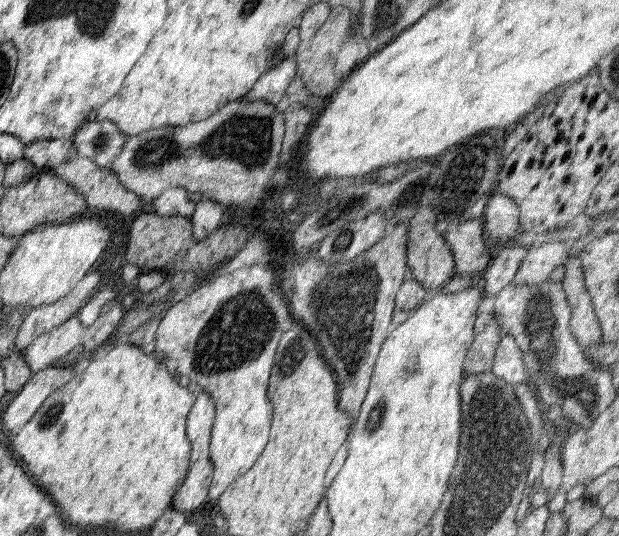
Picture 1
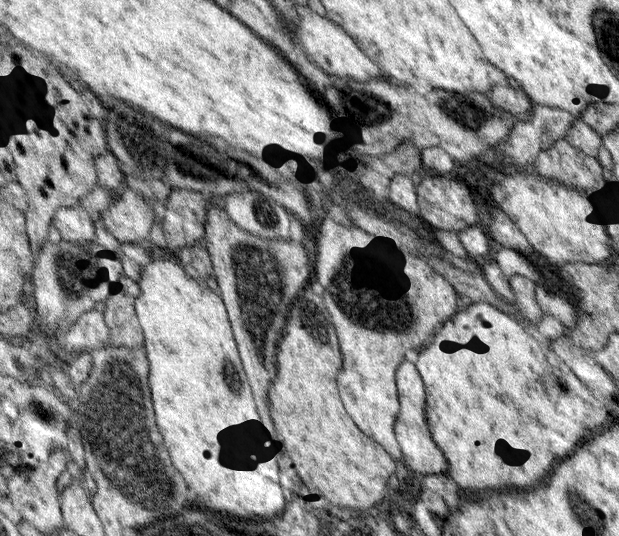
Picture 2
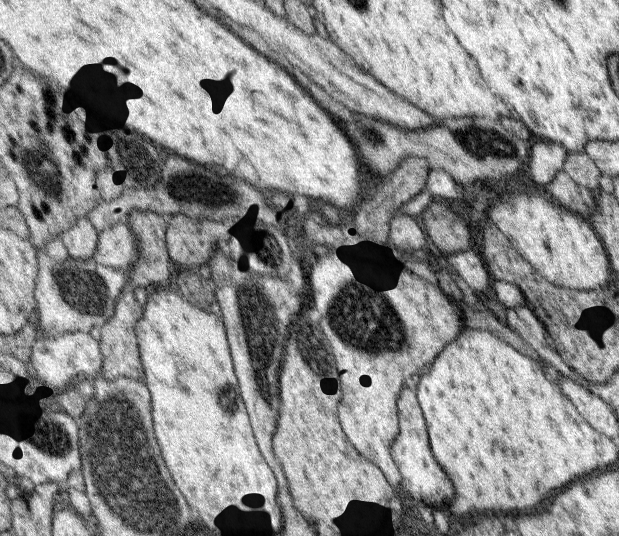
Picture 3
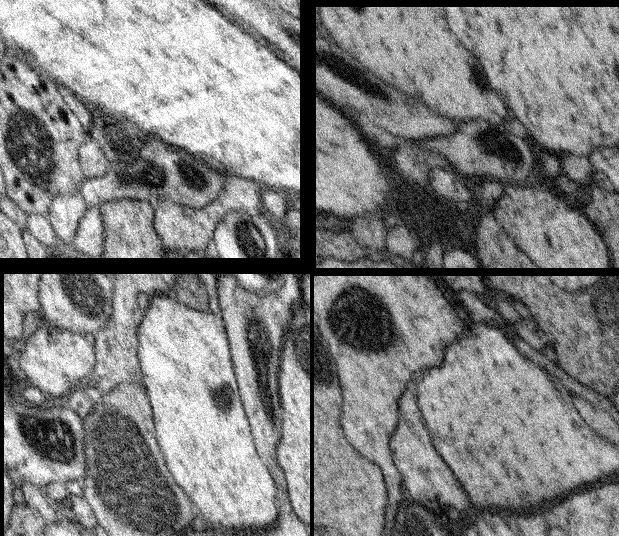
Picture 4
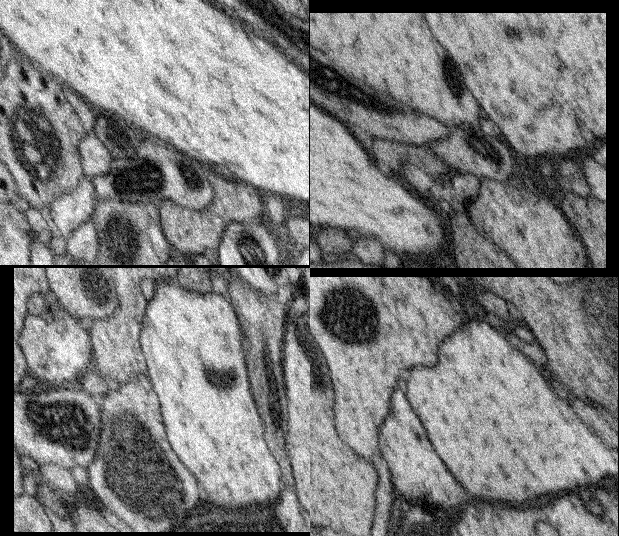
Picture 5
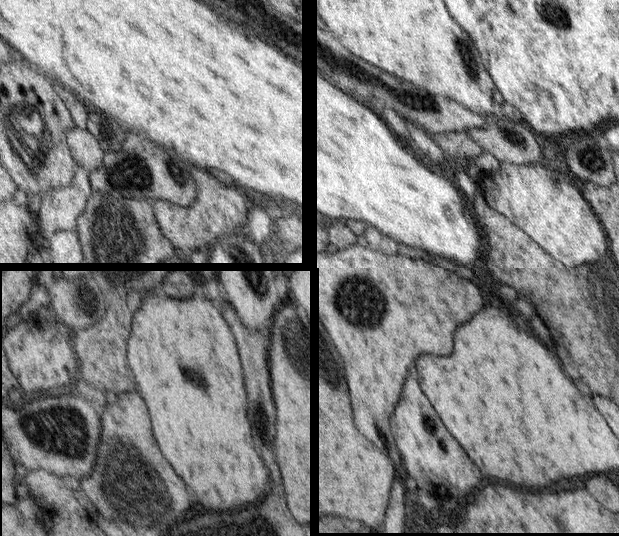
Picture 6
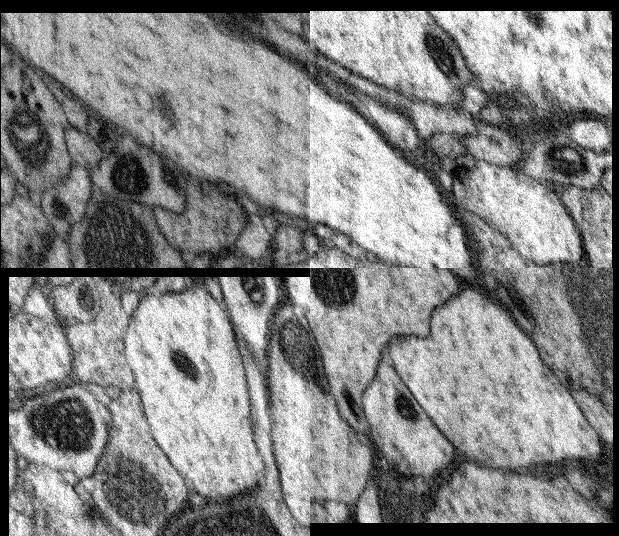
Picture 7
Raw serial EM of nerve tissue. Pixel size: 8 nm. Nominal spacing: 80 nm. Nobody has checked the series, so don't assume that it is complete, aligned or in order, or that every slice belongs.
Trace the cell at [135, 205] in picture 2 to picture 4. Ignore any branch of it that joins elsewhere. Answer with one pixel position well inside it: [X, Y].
[91, 238]

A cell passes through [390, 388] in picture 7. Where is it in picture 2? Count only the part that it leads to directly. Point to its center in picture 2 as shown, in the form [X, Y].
[422, 454]

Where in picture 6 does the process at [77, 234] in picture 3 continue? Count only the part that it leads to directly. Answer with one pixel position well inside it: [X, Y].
[60, 210]

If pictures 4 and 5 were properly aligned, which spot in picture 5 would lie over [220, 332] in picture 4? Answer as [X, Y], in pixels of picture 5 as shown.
[229, 322]

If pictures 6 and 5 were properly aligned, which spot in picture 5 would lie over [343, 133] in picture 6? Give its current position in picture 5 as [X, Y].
[319, 142]

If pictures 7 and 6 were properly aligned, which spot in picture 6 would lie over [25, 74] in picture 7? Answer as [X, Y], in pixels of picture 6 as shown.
[19, 62]

